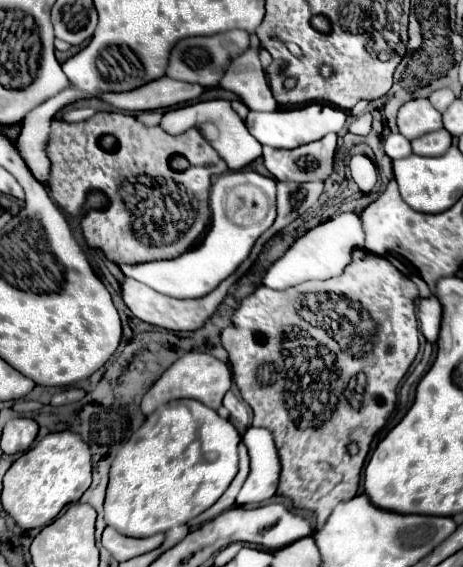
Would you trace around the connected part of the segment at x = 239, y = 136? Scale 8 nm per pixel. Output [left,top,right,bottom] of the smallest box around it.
[170,99,262,171]

